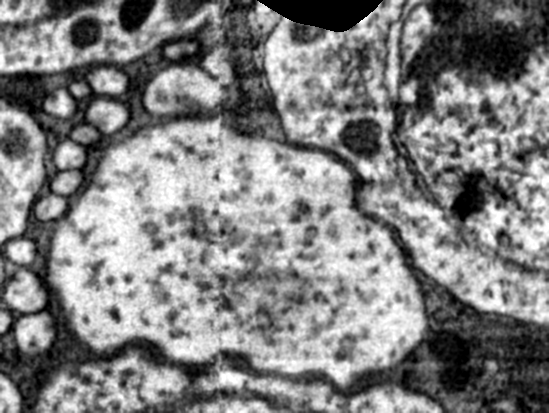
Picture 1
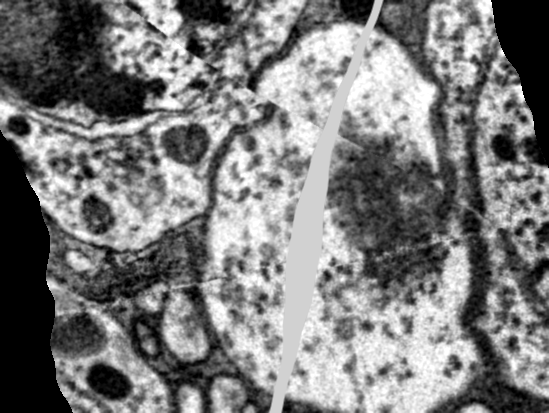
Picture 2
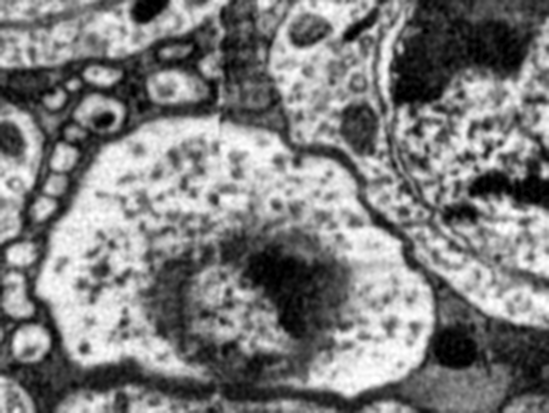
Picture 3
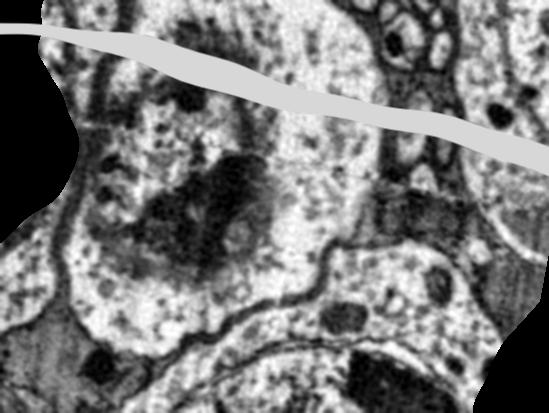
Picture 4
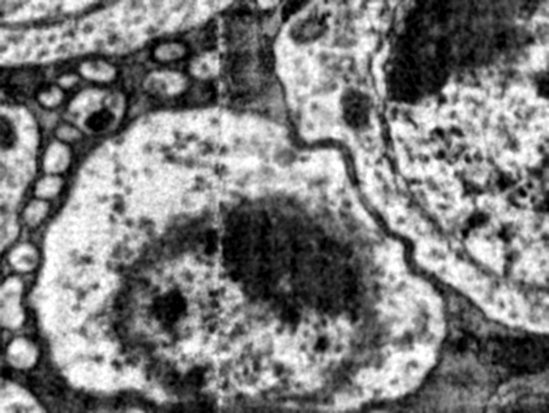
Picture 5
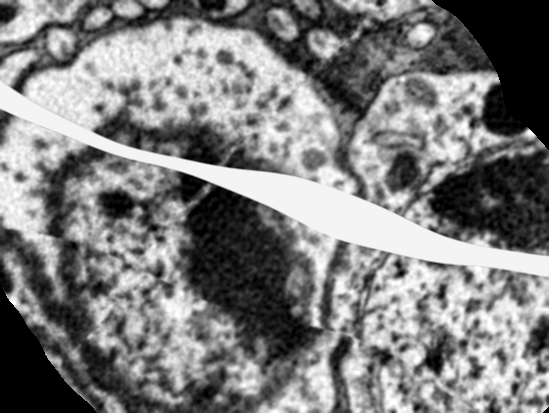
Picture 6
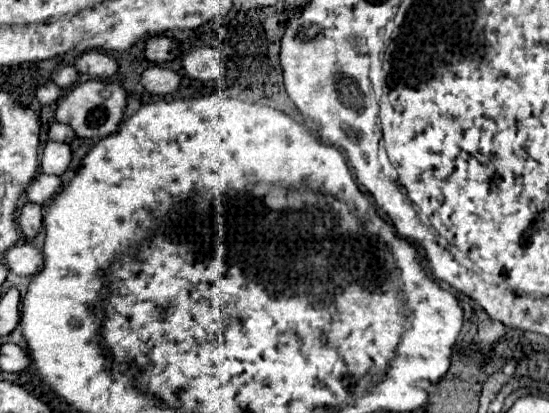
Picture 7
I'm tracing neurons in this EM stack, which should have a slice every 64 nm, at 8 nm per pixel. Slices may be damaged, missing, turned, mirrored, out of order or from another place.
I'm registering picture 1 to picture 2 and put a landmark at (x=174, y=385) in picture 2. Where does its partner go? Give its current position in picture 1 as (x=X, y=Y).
(x=126, y=67)

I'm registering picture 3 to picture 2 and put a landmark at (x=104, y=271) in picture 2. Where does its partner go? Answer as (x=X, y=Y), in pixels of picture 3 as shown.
(x=252, y=25)

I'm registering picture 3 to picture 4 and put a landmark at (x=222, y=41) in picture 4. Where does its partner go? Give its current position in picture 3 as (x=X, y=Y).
(x=139, y=290)

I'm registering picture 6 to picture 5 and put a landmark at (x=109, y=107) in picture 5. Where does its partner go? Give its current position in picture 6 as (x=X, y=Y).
(x=228, y=0)

